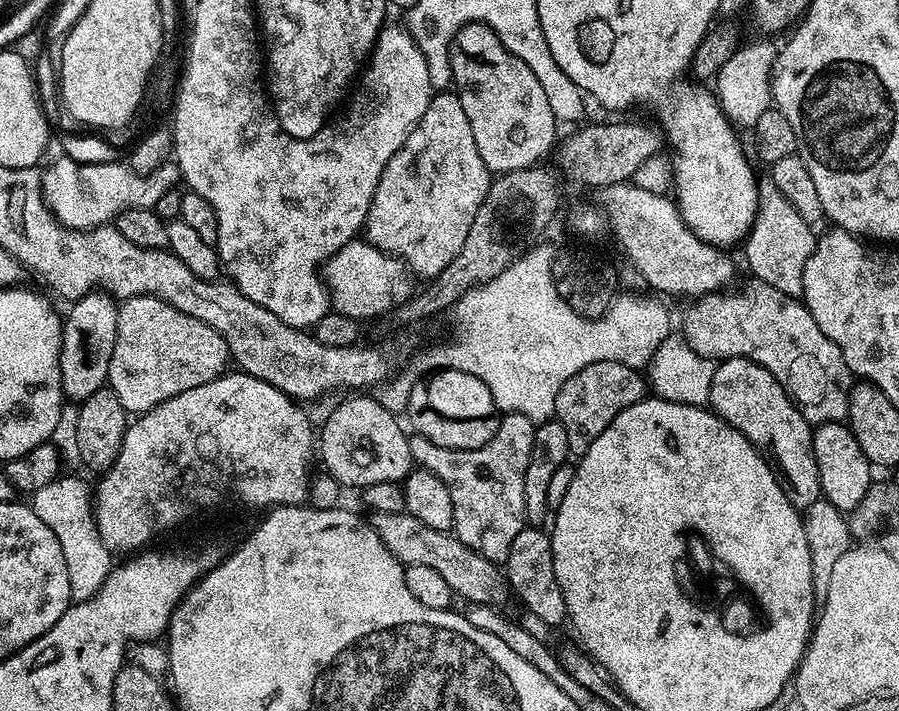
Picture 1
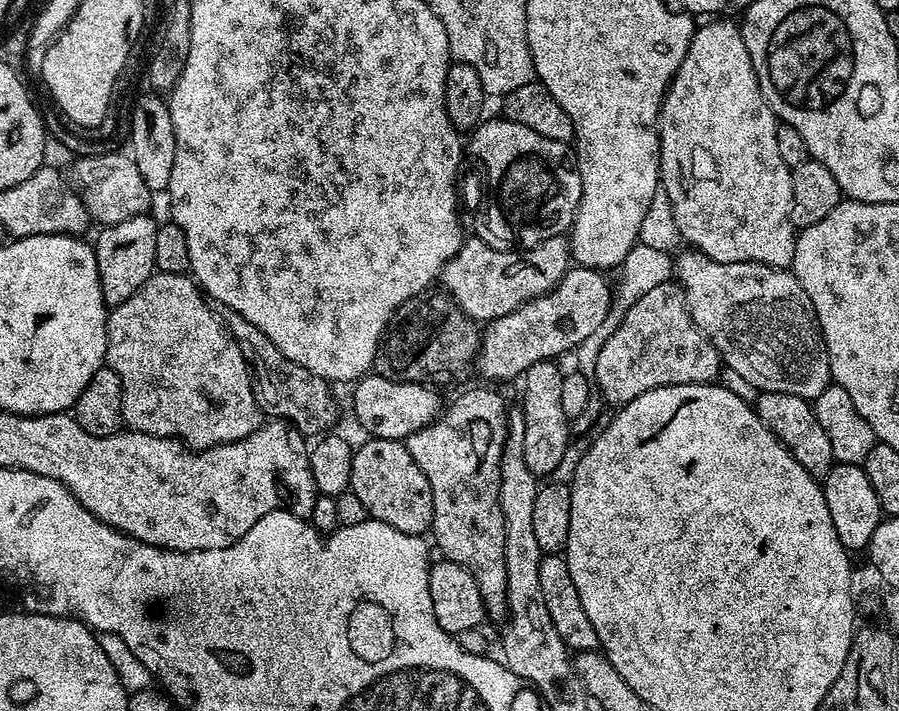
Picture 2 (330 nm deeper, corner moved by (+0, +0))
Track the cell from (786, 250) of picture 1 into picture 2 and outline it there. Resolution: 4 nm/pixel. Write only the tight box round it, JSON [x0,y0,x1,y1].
[658,18,797,270]

